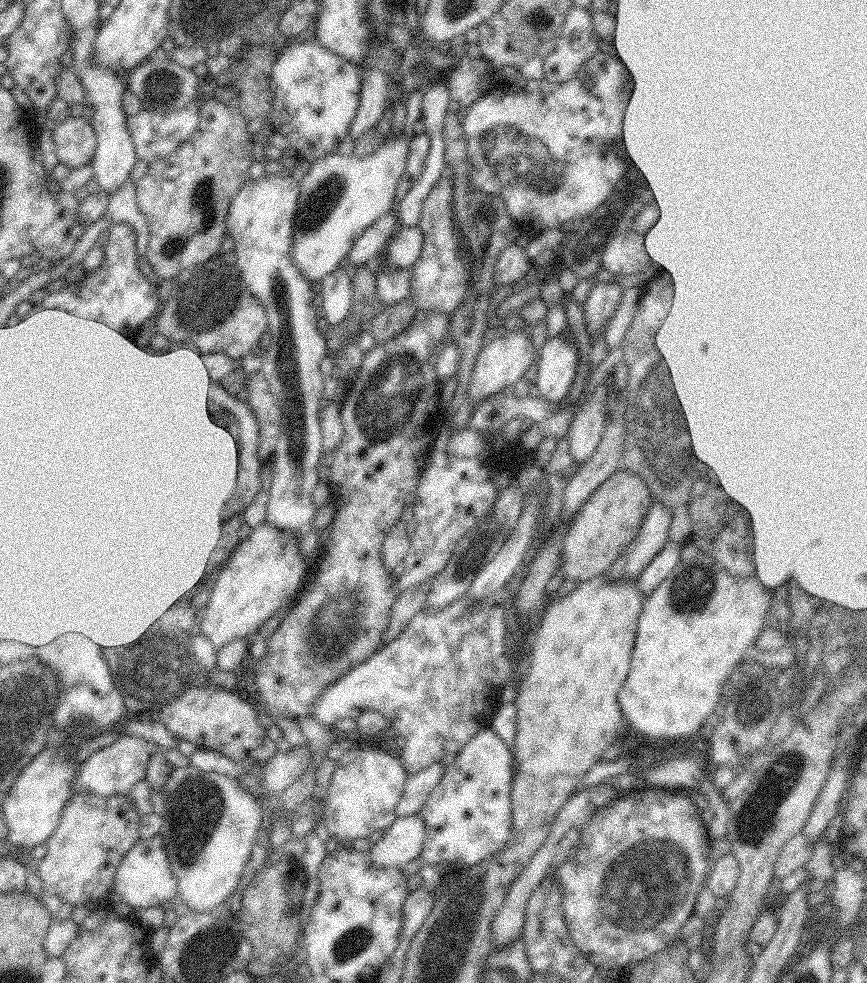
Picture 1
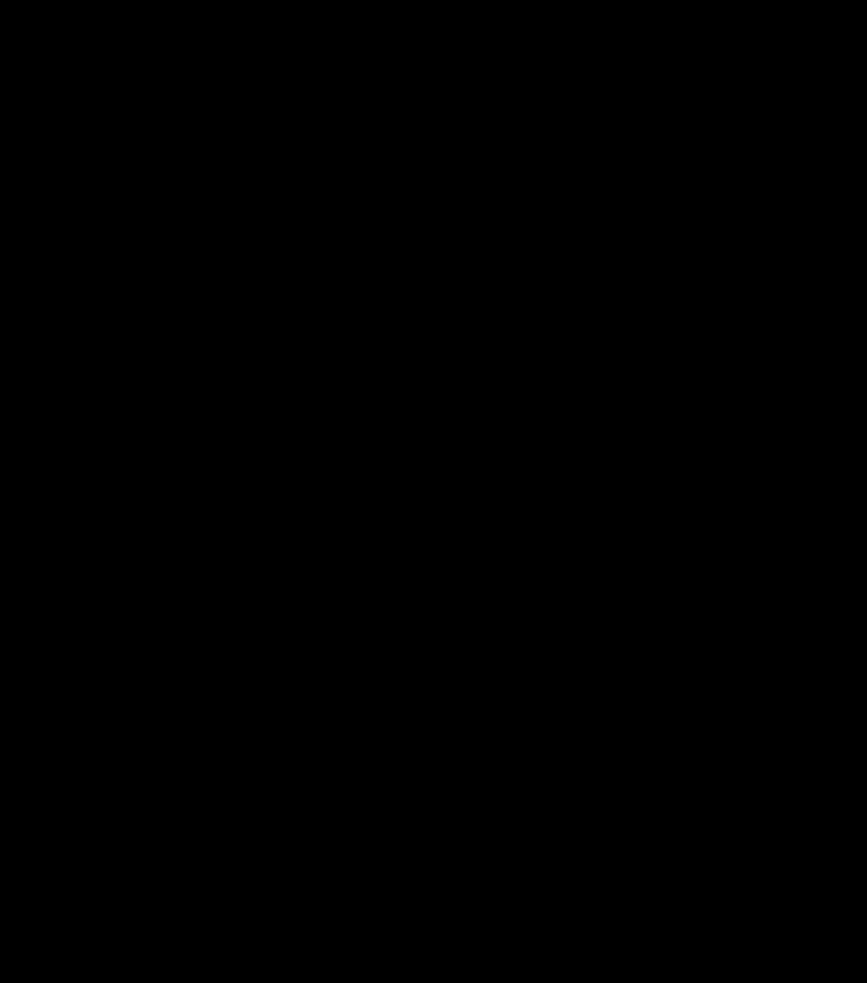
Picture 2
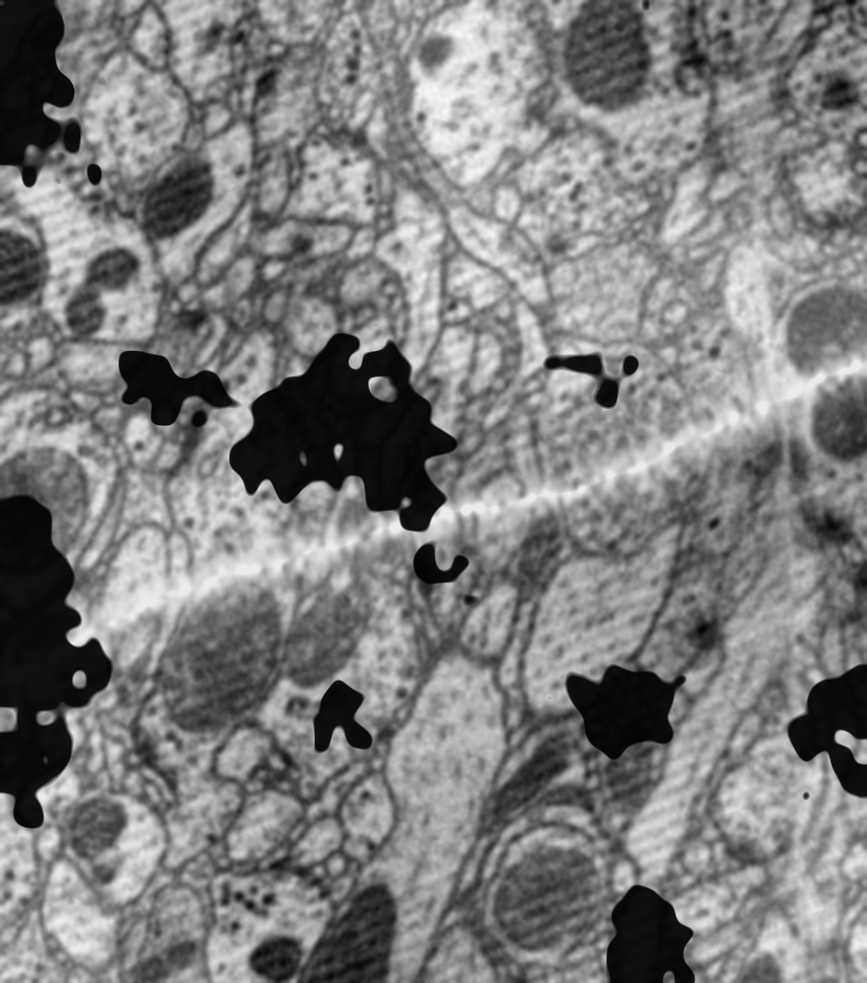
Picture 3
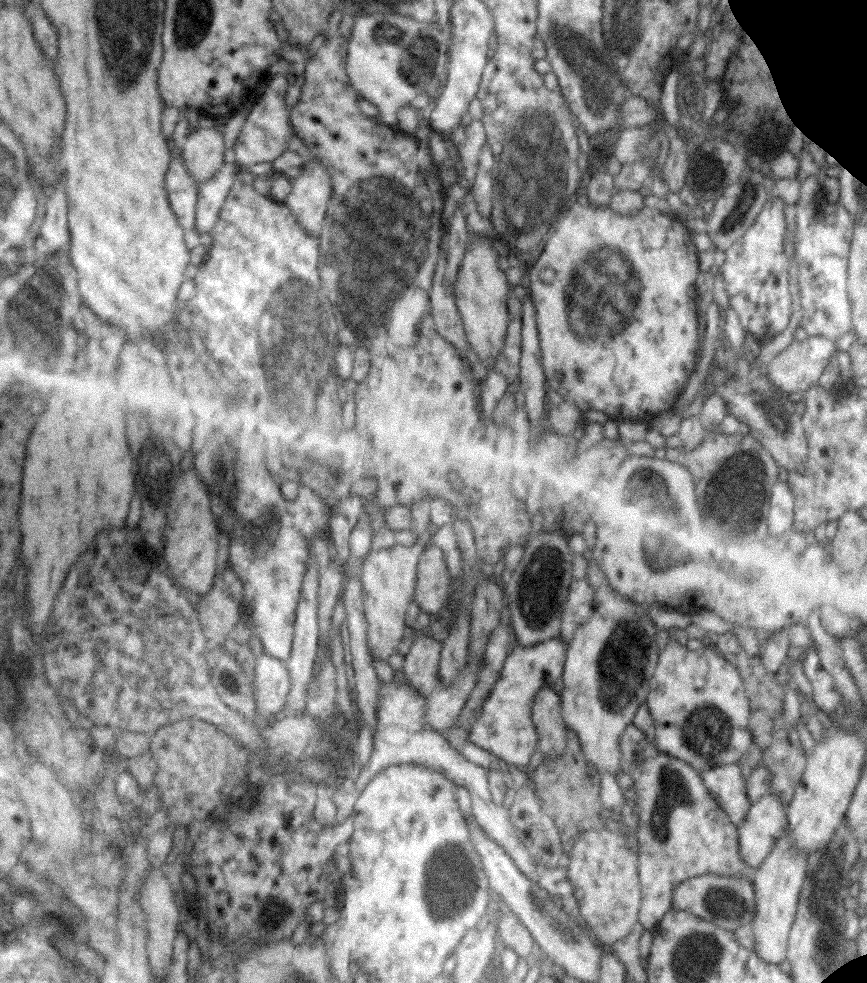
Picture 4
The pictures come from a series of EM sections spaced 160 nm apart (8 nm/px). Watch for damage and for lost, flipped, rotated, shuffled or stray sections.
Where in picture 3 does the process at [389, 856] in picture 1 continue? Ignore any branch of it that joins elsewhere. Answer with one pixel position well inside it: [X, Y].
[326, 836]

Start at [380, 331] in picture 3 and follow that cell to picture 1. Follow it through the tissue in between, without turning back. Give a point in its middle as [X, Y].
[500, 364]

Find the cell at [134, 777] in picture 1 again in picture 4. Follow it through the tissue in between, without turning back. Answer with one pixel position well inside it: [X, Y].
[472, 23]

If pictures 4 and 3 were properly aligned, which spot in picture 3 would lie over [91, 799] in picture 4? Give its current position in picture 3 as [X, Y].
[709, 313]

